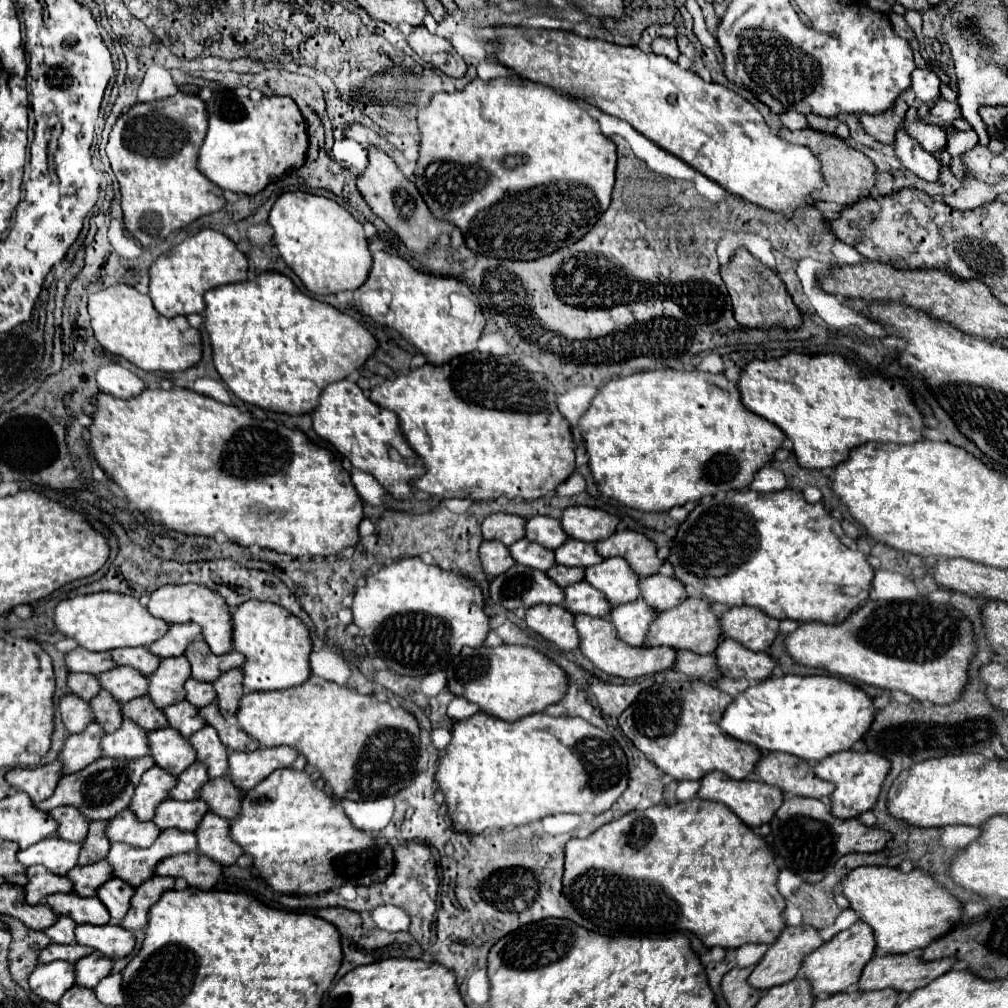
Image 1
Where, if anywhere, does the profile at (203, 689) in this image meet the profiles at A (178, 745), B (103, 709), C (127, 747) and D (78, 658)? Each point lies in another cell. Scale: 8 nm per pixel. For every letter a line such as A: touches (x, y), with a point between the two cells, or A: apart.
A: apart
B: apart
C: apart
D: apart

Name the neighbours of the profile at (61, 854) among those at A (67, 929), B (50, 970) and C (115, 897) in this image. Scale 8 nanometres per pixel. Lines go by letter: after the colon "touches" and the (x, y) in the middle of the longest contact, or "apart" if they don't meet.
A: apart
B: apart
C: apart

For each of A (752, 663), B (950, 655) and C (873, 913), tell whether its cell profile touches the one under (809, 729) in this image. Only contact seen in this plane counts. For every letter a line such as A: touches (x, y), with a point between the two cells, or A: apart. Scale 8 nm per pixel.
A: touches (762, 679)
B: touches (837, 677)
C: apart

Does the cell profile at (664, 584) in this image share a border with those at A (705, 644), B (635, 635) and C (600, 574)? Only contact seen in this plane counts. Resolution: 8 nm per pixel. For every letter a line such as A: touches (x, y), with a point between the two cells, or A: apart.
A: touches (674, 605)
B: touches (647, 606)
C: touches (638, 587)

